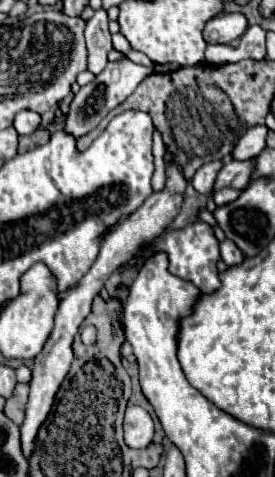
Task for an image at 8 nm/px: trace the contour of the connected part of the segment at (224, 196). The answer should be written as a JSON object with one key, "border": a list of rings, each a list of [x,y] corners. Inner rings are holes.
{"border":[[[224,187],[224,191],[216,191],[212,197],[214,197],[214,203],[216,203],[218,207],[222,207],[222,205],[228,205],[228,203],[236,201],[236,199],[238,199],[238,195],[240,195],[240,191],[238,191],[238,189]]]}

